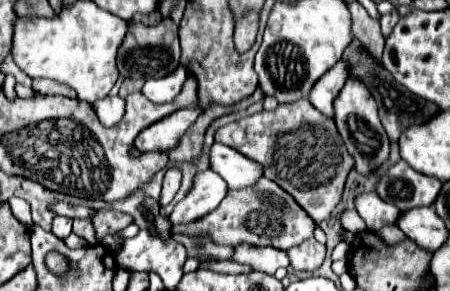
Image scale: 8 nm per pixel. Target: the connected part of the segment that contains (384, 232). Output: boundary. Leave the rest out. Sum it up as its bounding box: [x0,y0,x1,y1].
[376,226,406,244]

